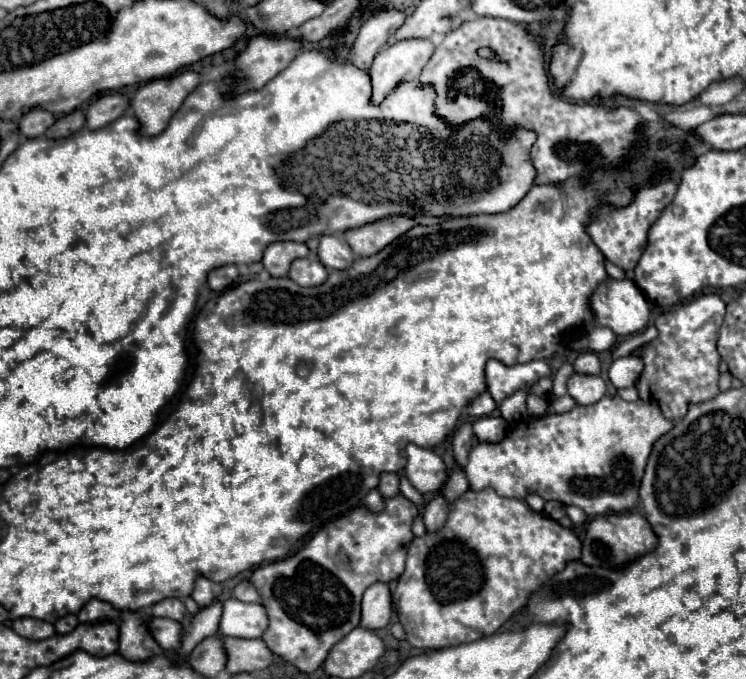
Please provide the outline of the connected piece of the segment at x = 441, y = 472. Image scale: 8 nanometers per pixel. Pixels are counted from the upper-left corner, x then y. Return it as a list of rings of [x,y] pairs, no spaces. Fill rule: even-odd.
[[[416,444],[406,446],[408,462],[404,468],[406,478],[420,494],[438,492],[448,476],[446,464],[430,448],[420,448]]]

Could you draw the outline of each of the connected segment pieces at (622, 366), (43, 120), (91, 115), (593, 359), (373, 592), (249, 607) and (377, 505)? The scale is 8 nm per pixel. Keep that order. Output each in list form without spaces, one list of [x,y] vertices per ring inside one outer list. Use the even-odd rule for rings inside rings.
[[[632,356],[618,358],[612,362],[608,374],[616,388],[630,388],[636,384],[636,376],[640,376],[640,360],[632,360]]]
[[[36,108],[36,110],[32,110],[20,118],[18,130],[24,138],[40,138],[54,124],[54,120],[56,120],[54,114]]]
[[[120,94],[100,96],[86,110],[86,128],[88,130],[104,128],[106,124],[120,118],[126,112],[128,112],[128,98],[124,98]]]
[[[584,352],[576,358],[574,370],[580,374],[600,374],[600,360],[594,352]]]
[[[372,584],[370,588],[366,588],[362,598],[360,626],[366,630],[378,630],[390,622],[390,616],[392,616],[392,598],[388,584]],[[386,612],[388,612],[388,620],[386,620]]]
[[[228,598],[224,602],[224,612],[220,620],[222,636],[260,638],[266,628],[268,628],[268,618],[260,604],[244,604],[236,598]]]
[[[374,488],[374,490],[370,490],[368,494],[366,494],[366,498],[364,498],[364,504],[368,506],[368,508],[372,508],[374,512],[380,512],[380,508],[384,508],[384,502],[382,502],[382,496],[380,496],[380,492]]]

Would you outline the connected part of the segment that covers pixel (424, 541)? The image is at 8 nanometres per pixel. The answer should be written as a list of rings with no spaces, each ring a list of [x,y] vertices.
[[[484,488],[480,492],[472,492],[472,490],[466,490],[458,500],[454,500],[450,504],[450,512],[448,512],[448,520],[446,524],[436,530],[436,532],[426,532],[424,536],[420,538],[414,538],[408,546],[408,558],[406,558],[406,570],[404,574],[398,578],[398,586],[394,590],[394,604],[400,612],[400,616],[406,620],[404,624],[408,626],[406,630],[406,640],[416,646],[416,648],[448,648],[448,646],[458,646],[458,644],[466,644],[466,642],[474,642],[474,640],[480,640],[484,636],[490,636],[494,632],[498,632],[498,628],[514,614],[518,612],[528,596],[540,586],[544,584],[544,580],[552,574],[556,574],[560,568],[564,568],[566,562],[570,560],[580,560],[580,540],[576,536],[576,532],[572,528],[564,528],[560,522],[540,514],[540,512],[534,512],[526,500],[514,500],[514,498],[502,498],[498,496],[492,488]]]

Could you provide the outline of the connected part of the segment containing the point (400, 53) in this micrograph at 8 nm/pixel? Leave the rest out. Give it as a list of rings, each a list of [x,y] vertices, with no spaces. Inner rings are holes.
[[[400,40],[380,50],[368,70],[372,80],[372,104],[380,104],[400,82],[420,76],[432,56],[434,46],[428,40]]]

